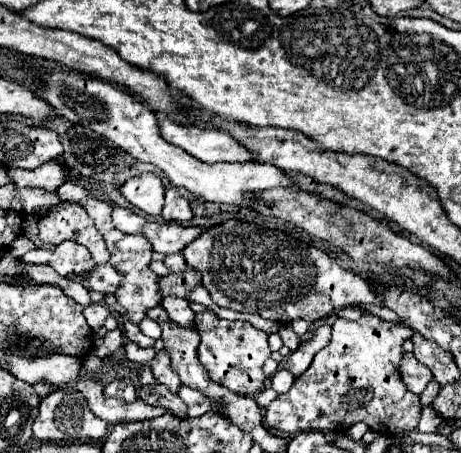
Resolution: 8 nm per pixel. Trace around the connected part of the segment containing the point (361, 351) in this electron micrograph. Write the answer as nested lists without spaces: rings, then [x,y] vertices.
[[[364,313],[358,321],[338,319],[332,325],[332,341],[314,357],[312,365],[296,377],[292,389],[284,395],[278,395],[268,407],[264,421],[268,427],[284,431],[288,435],[296,435],[302,431],[334,431],[344,433],[350,425],[362,421],[372,431],[388,437],[398,437],[406,431],[418,427],[418,419],[422,413],[420,397],[410,393],[398,375],[398,363],[402,359],[402,343],[410,339],[414,331],[404,321],[384,321],[376,315]]]

